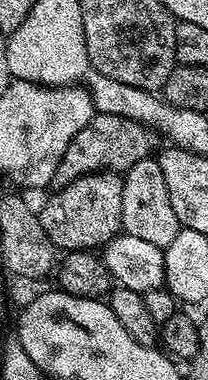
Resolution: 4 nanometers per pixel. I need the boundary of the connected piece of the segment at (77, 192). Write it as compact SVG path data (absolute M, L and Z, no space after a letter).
M90 173L81 179L73 179L65 187L54 190L51 198L44 203L43 209L38 210L41 227L45 227L45 235L55 244L56 250L70 251L73 249L85 249L88 251L103 247L112 237L123 228L121 223L121 195L123 194L123 179L118 173Z

